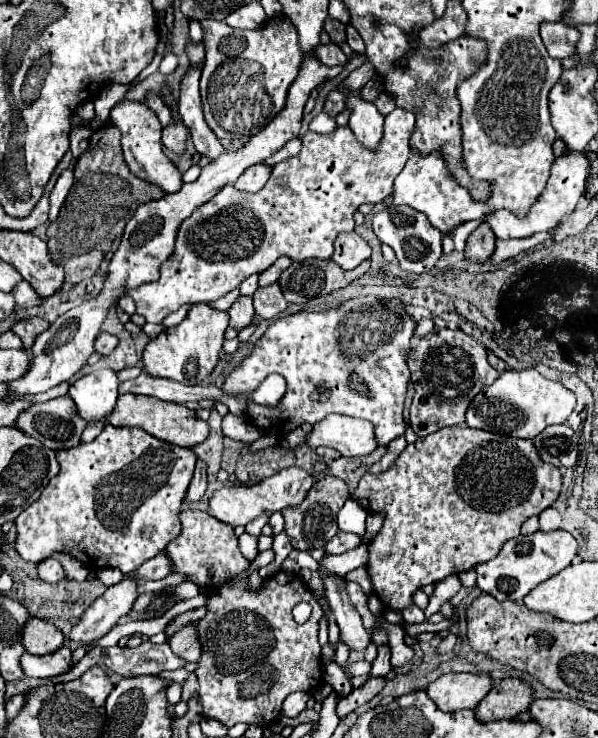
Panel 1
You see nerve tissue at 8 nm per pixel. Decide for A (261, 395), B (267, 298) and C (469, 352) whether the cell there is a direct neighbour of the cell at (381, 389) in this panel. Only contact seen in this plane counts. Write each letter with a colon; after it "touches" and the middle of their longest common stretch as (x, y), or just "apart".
A: touches (259, 385)
B: touches (280, 314)
C: touches (406, 360)

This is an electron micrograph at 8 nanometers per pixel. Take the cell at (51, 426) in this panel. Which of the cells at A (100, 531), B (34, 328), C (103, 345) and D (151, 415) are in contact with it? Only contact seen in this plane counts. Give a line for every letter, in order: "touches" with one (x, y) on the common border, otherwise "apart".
A: touches (67, 447)
B: apart
C: apart
D: apart

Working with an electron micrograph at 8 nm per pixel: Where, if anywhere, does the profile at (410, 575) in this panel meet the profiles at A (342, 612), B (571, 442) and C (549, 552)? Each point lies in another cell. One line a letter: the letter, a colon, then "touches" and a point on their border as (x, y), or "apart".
A: apart
B: touches (541, 457)
C: touches (498, 552)

